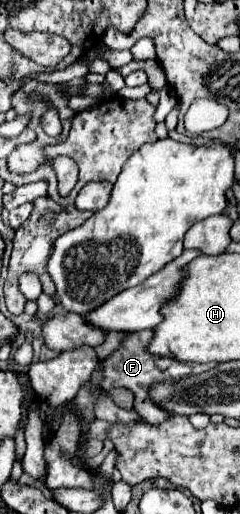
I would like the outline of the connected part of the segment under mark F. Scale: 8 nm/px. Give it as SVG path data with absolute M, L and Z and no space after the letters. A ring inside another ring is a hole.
M143 330L143 332L133 332L129 334L121 348L115 350L105 362L103 362L103 374L105 374L105 380L101 382L101 388L103 390L111 390L111 388L127 388L131 392L135 392L135 410L141 414L141 418L147 422L147 424L161 424L163 420L171 418L173 414L155 406L155 402L151 400L149 396L149 390L153 384L157 382L169 382L169 380L181 380L181 378L187 378L195 372L195 364L189 364L189 362L179 362L175 358L167 358L167 356L157 356L157 354L151 354L147 350L147 346L151 344L151 338L153 338L153 330Z

